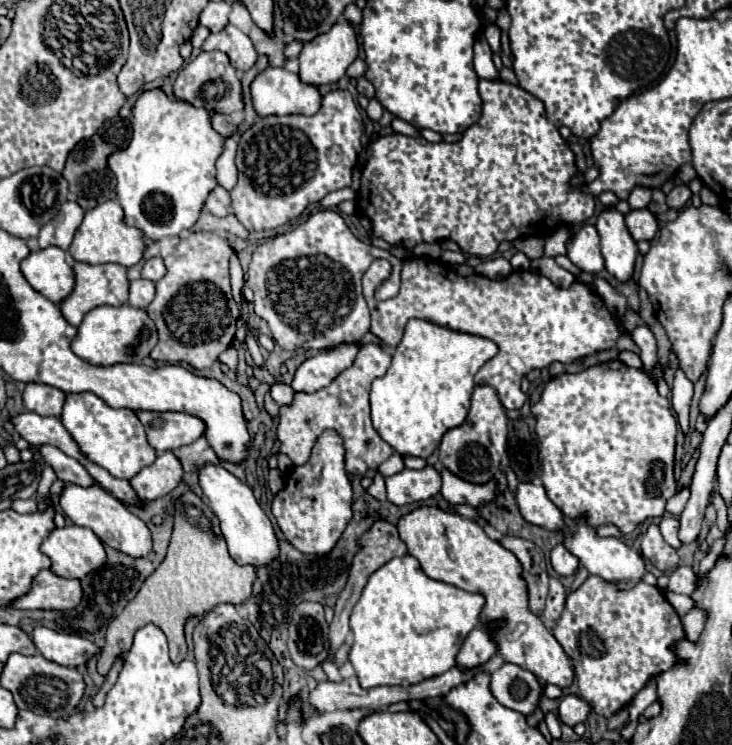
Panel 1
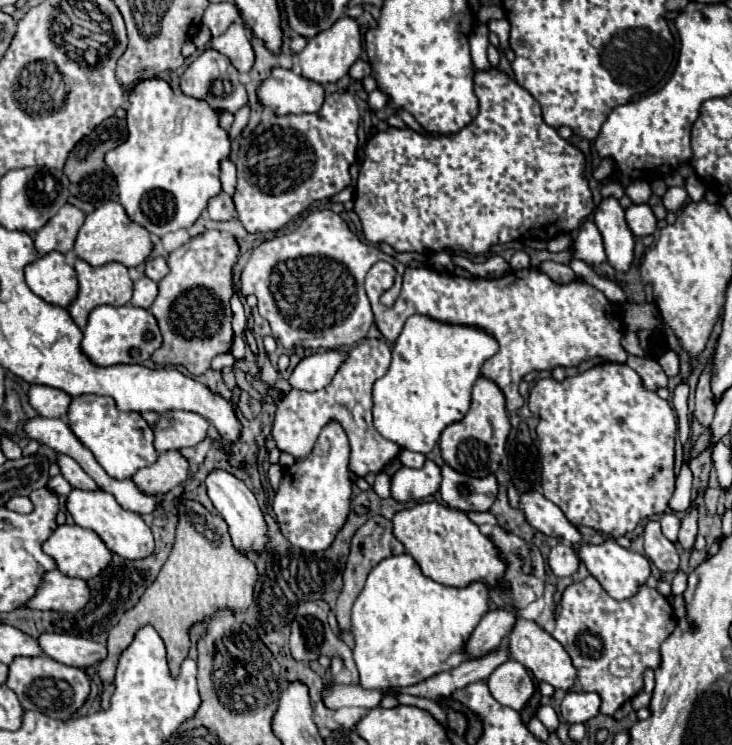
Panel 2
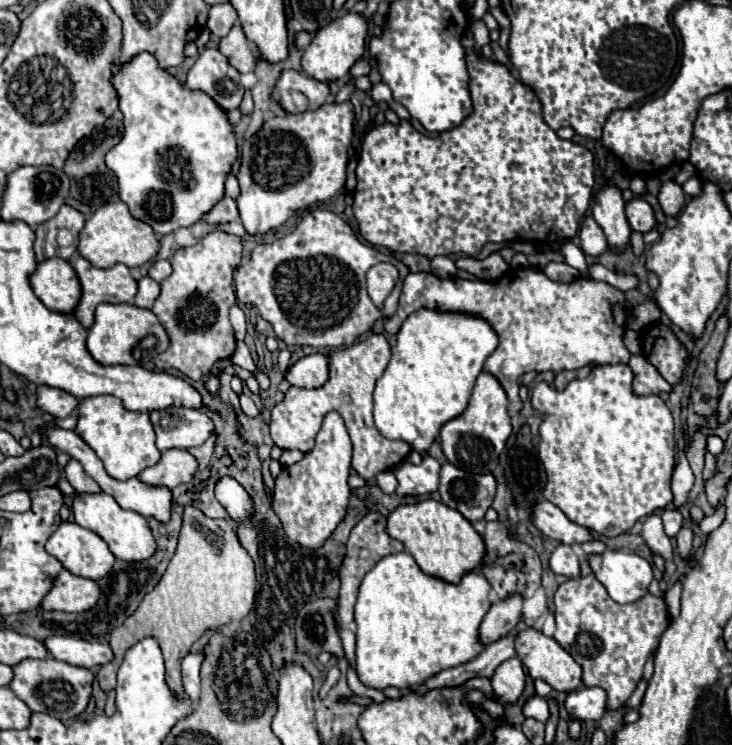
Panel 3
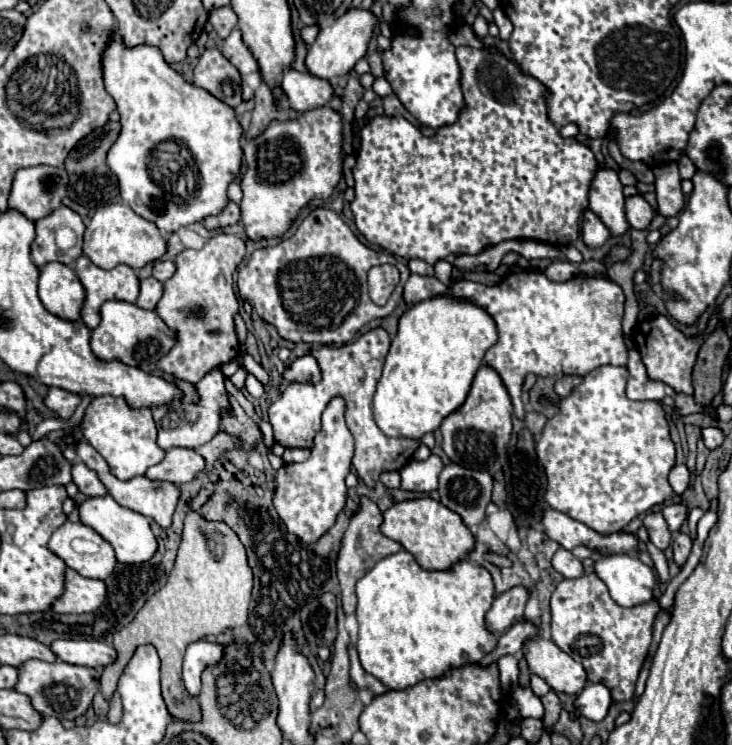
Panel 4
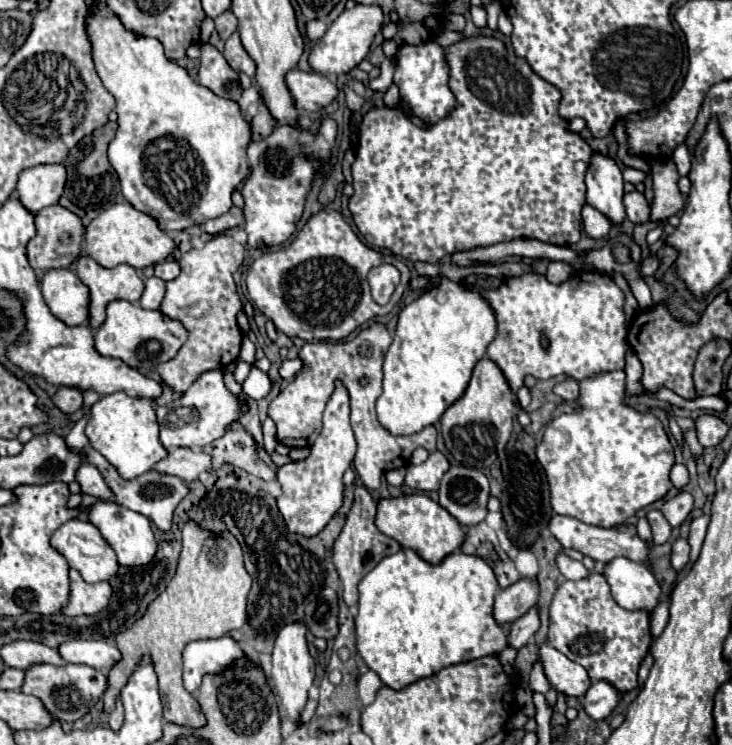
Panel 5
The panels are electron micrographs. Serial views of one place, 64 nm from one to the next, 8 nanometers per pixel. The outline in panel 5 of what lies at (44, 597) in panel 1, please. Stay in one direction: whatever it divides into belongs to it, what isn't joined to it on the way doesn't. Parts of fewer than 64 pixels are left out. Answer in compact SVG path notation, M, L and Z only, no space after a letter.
M70 570L70 594L68 604L62 608L66 616L80 616L80 614L96 614L104 610L110 602L112 588L108 582L88 584L76 570Z

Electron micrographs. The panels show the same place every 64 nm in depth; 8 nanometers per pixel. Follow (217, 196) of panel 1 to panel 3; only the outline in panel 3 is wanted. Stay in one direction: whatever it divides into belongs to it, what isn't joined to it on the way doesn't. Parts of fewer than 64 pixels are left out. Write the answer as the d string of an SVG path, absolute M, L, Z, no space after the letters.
M224 196L220 202L216 202L212 206L212 210L204 216L206 222L210 224L224 224L224 222L232 222L232 220L238 220L238 208L236 208L236 202L228 196Z

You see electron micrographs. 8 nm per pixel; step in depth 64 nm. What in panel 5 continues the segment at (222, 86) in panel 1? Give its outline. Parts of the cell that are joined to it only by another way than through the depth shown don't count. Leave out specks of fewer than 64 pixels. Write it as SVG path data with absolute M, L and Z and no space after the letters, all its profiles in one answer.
M206 18L202 22L202 56L200 56L200 68L198 68L198 82L212 90L220 98L228 98L238 102L242 94L242 86L238 80L238 72L228 66L224 56L216 50L212 44L208 44L210 34L214 32L212 18Z

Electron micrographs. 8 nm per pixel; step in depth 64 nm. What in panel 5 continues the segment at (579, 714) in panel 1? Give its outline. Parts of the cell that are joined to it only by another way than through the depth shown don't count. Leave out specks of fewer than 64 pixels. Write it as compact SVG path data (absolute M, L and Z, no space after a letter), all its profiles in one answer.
M600 680L600 682L590 684L590 688L586 690L586 694L582 698L582 704L590 718L604 720L610 716L610 712L618 704L618 700L620 700L618 690L614 686L610 686L608 682Z

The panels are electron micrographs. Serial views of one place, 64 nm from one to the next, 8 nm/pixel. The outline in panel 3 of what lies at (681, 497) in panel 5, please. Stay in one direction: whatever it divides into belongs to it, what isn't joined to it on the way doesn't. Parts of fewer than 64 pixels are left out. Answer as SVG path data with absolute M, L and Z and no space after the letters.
M666 508L662 512L662 522L664 522L664 532L674 538L678 534L678 530L682 528L682 514L676 508Z

